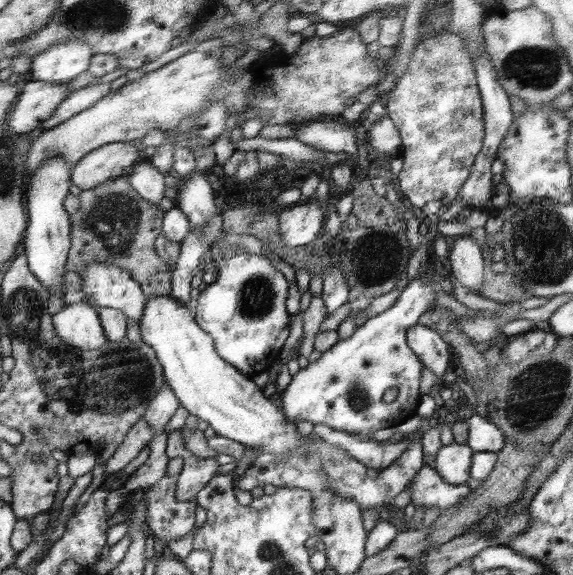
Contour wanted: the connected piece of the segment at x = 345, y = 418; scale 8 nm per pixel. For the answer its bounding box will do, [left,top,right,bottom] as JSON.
[278,275,437,438]

